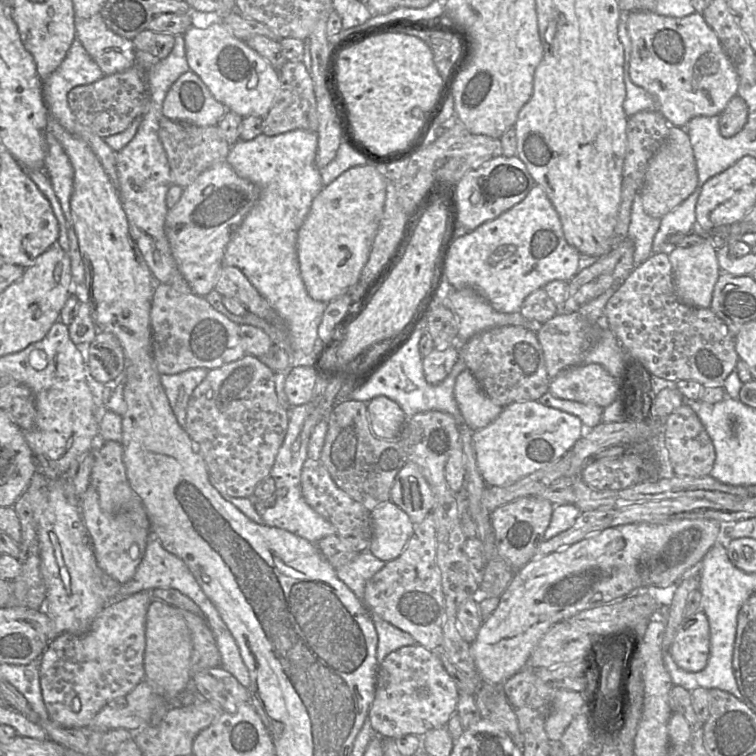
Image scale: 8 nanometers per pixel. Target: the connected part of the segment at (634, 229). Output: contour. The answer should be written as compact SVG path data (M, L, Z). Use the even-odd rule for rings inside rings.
M640 196L633 202L627 238L634 243L634 268L645 262L652 254L652 244L660 226L661 218L646 214Z

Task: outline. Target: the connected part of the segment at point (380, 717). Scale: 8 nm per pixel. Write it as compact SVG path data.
M418 644L399 648L379 664L375 697L368 712L375 736L397 739L404 735L423 736L445 727L455 713L459 692L444 669L437 651Z

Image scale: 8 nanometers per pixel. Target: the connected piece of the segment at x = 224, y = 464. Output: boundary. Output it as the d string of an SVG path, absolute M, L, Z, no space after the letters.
M245 354L236 361L210 369L188 401L184 429L204 459L209 475L222 483L227 494L235 498L252 497L257 484L270 475L288 429L289 409L278 400L274 373L259 358Z

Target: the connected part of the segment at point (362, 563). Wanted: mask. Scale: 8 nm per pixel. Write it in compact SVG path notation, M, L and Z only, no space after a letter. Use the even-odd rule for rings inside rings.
M363 551L346 565L336 569L336 573L357 598L363 601L367 581L385 564L386 562L376 558L371 552Z

